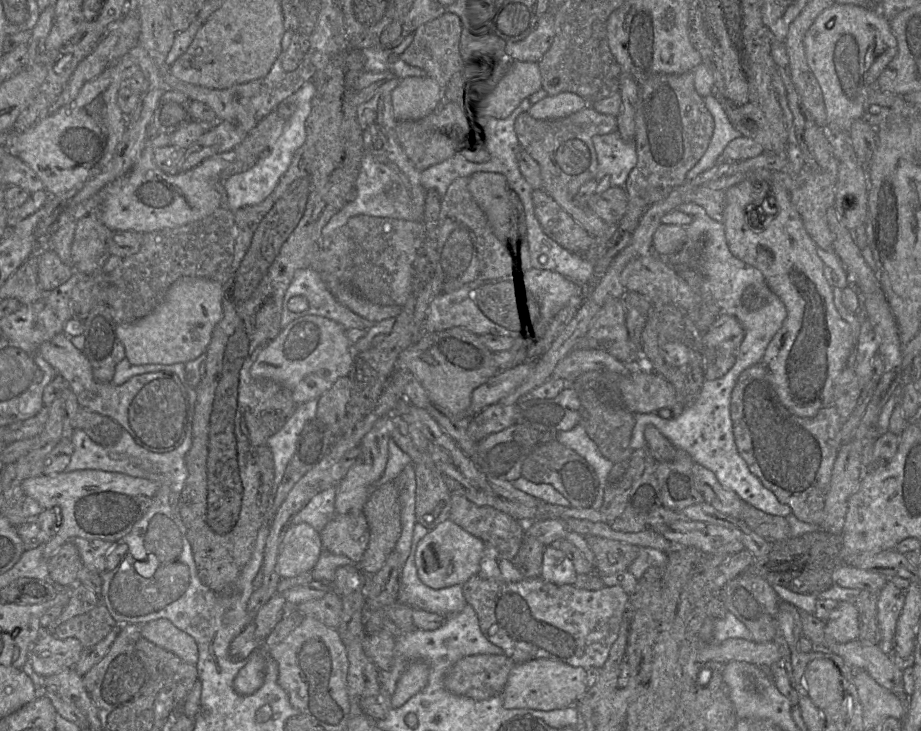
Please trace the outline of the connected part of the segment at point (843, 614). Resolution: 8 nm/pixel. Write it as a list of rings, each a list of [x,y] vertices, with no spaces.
[[[839,602],[825,621],[825,634],[831,640],[845,644],[859,637],[859,614],[850,602]]]

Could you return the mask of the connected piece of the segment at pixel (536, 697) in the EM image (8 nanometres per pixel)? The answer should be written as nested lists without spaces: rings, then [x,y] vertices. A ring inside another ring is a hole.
[[[537,659],[516,667],[504,689],[504,697],[511,708],[530,708],[552,711],[571,707],[589,688],[588,670],[561,661]]]

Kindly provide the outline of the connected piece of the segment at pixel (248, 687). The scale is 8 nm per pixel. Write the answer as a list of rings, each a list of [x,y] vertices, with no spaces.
[[[267,648],[253,652],[247,664],[234,679],[233,688],[237,693],[251,695],[262,687],[268,658]]]

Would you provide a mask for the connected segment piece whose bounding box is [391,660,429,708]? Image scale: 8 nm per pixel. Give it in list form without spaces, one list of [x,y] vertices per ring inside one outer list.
[[[419,660],[411,663],[397,683],[391,706],[398,708],[422,691],[428,683],[428,677],[429,666],[426,662]]]

